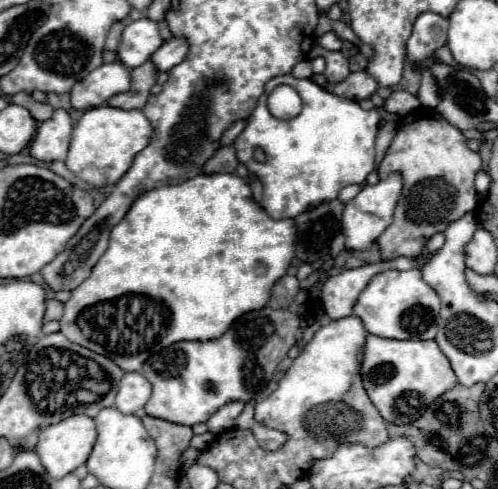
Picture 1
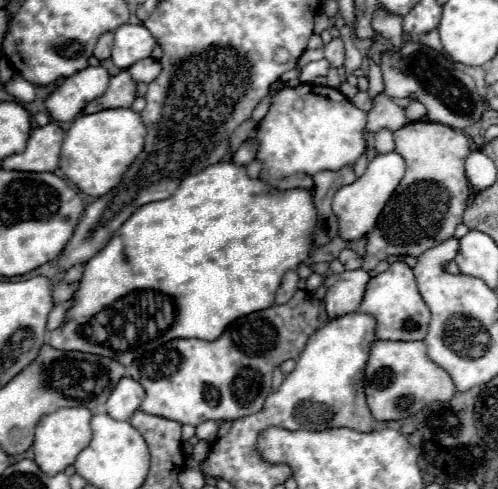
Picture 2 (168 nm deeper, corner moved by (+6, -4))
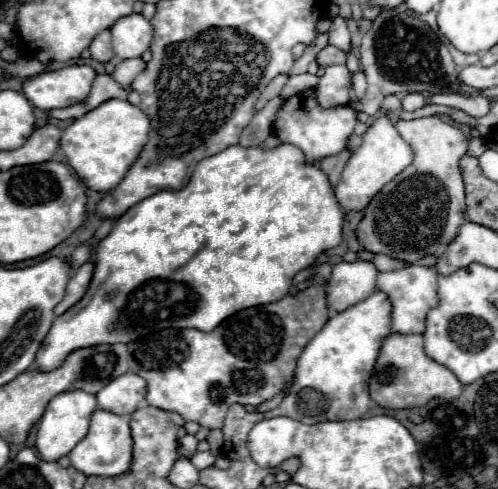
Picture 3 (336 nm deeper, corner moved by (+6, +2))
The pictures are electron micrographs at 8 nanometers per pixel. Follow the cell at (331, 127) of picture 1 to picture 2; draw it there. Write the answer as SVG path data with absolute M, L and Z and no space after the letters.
M300 84L294 88L282 86L270 94L270 110L254 132L258 144L256 160L262 164L260 178L276 190L312 190L312 174L320 170L340 170L344 166L354 166L356 160L366 150L364 140L366 112L358 110L340 90L316 84Z

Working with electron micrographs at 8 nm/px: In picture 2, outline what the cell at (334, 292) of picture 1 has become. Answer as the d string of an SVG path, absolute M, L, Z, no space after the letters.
M362 268L342 274L330 274L326 278L326 294L324 294L324 308L328 318L338 318L356 312L368 280L370 274Z

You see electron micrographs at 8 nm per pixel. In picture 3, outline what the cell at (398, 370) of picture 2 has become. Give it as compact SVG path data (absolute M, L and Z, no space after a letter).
M390 334L380 348L378 362L370 378L370 398L384 408L418 408L432 398L454 400L462 394L462 384L446 366L434 362L424 352L424 340L418 334Z

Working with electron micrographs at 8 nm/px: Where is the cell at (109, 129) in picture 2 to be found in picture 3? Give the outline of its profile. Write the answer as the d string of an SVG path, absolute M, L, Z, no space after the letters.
M108 100L96 110L90 110L82 118L74 120L62 132L60 148L64 150L68 164L90 190L110 192L122 182L128 168L140 156L144 144L148 142L148 132L150 120L138 106L132 106L128 100Z

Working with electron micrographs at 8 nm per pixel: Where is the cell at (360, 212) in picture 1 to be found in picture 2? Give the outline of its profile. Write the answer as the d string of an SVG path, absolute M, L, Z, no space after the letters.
M388 152L388 154L376 156L368 164L366 172L356 182L352 182L336 192L334 202L332 202L332 210L336 212L342 240L362 240L374 230L382 208L386 206L388 198L392 196L392 192L400 184L402 176L404 176L404 158L398 152Z

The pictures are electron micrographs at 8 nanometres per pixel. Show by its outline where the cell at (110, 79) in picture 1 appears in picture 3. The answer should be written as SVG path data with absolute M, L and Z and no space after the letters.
M74 64L26 78L22 92L40 110L66 108L88 96L92 78L96 78L94 68Z

